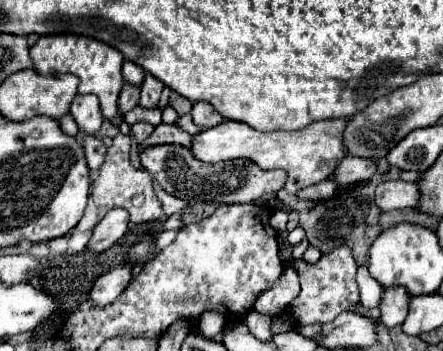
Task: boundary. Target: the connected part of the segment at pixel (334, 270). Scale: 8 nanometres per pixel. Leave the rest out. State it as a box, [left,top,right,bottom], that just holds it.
[281,244,359,328]

